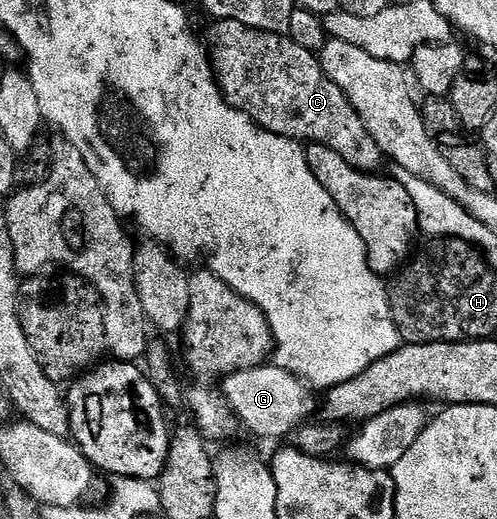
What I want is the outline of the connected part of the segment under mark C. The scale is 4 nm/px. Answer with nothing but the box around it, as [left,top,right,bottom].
[205,18,385,172]

